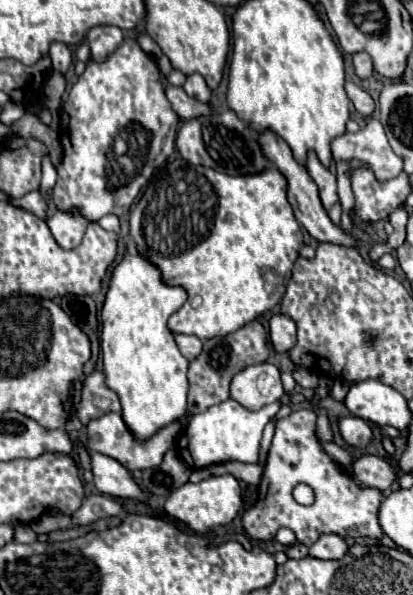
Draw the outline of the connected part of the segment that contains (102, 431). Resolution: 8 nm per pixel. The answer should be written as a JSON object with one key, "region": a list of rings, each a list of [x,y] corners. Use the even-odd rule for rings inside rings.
{"region":[[[106,413],[106,415],[98,417],[98,419],[92,419],[92,421],[88,423],[86,431],[88,431],[88,449],[90,449],[90,451],[98,451],[98,453],[102,453],[102,455],[108,455],[108,457],[116,459],[116,461],[122,463],[128,471],[136,471],[136,469],[144,471],[144,469],[150,469],[150,467],[160,465],[164,453],[174,445],[176,435],[182,431],[182,423],[180,423],[180,421],[174,421],[172,425],[164,427],[162,431],[158,431],[154,437],[150,437],[150,439],[144,441],[144,443],[138,443],[138,441],[132,437],[132,433],[128,431],[128,427],[126,427],[124,421],[122,421],[122,415],[118,415],[118,413]]]}

